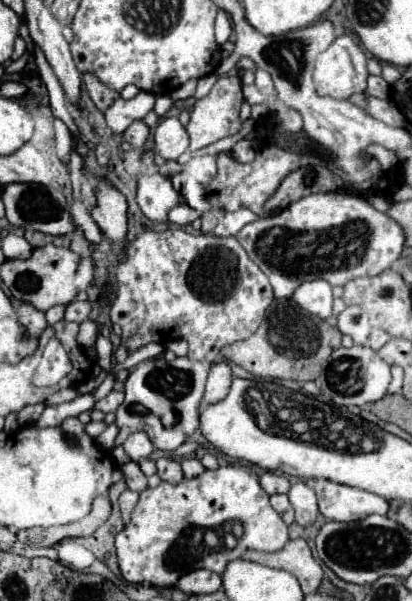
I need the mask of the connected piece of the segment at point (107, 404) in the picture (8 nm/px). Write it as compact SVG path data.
M110 391L104 399L96 401L92 409L100 409L102 413L110 413L110 411L116 411L122 401L124 401L124 393L122 391Z

